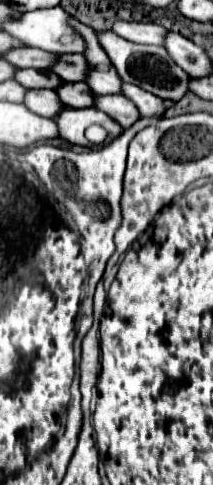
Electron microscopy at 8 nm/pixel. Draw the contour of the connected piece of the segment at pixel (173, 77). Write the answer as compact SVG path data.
M99 32L99 42L105 48L105 52L109 54L109 58L115 64L123 82L141 86L147 92L159 94L159 98L173 100L173 102L179 102L189 92L191 76L185 70L181 70L181 66L177 66L175 60L161 46L135 44L135 42L129 42L125 38L117 36L115 32Z

